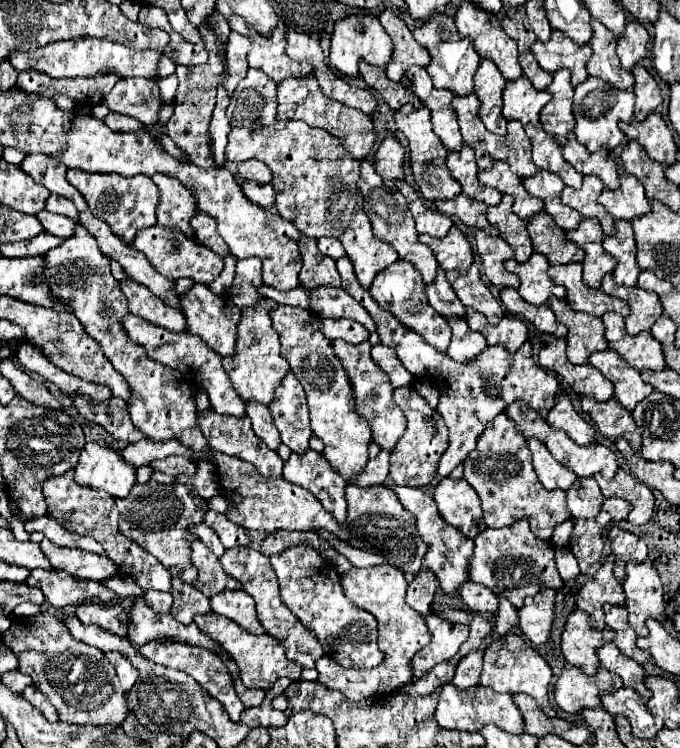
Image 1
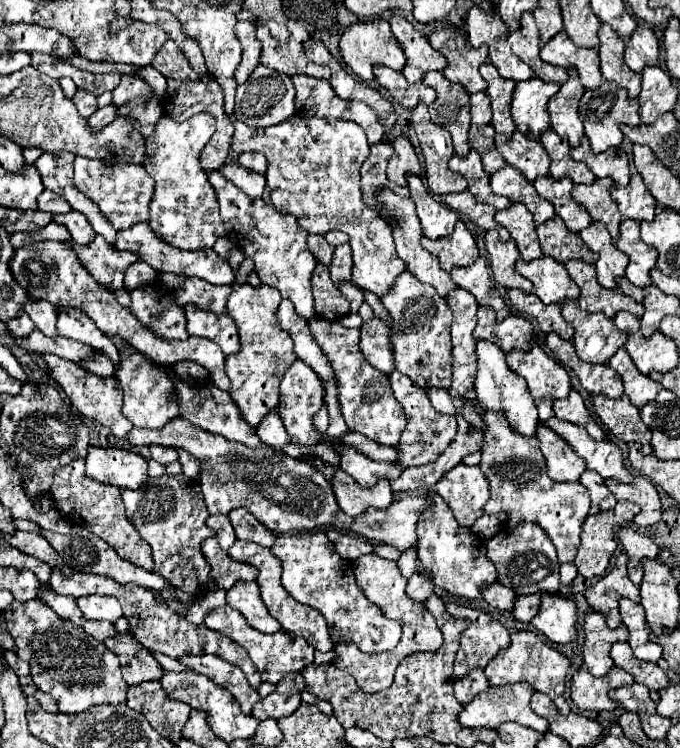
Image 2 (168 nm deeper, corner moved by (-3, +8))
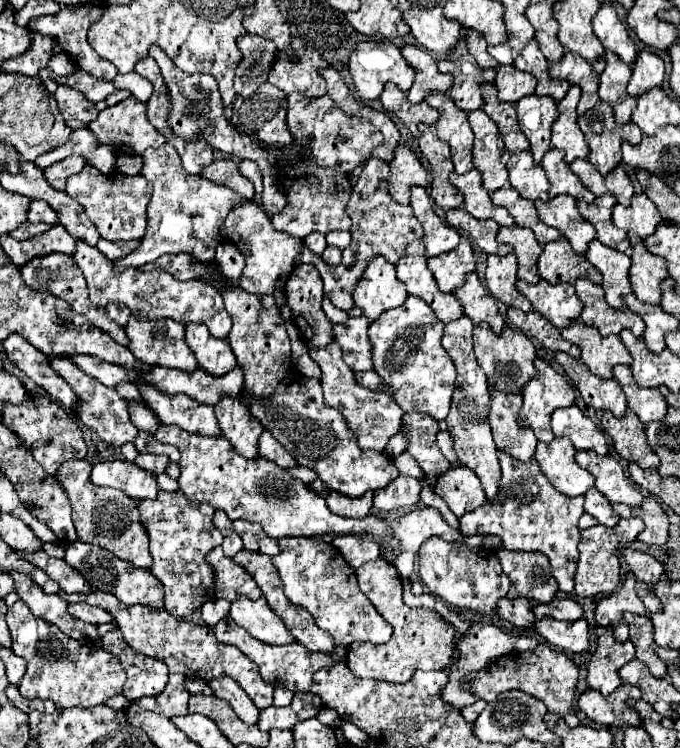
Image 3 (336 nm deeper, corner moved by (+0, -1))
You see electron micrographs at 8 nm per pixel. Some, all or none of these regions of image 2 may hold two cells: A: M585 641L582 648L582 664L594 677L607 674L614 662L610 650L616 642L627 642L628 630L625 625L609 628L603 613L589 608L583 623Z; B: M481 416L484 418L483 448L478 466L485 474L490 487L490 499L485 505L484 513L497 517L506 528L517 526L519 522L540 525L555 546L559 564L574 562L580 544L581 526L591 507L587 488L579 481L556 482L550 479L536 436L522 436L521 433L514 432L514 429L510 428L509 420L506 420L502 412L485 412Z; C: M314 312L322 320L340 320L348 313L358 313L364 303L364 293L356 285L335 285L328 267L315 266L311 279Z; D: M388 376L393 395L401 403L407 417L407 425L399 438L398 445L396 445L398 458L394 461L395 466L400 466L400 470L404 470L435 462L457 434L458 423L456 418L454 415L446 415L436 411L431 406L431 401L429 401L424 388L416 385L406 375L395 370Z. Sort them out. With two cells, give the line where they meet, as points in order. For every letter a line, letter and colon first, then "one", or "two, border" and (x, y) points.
A: one
B: one
C: two, border (339, 286), (338, 288), (348, 300), (350, 311)
D: one

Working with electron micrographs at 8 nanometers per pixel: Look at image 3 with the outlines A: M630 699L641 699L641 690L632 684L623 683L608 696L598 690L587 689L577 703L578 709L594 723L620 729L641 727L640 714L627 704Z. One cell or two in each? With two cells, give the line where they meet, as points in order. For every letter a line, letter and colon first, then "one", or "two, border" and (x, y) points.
A: one

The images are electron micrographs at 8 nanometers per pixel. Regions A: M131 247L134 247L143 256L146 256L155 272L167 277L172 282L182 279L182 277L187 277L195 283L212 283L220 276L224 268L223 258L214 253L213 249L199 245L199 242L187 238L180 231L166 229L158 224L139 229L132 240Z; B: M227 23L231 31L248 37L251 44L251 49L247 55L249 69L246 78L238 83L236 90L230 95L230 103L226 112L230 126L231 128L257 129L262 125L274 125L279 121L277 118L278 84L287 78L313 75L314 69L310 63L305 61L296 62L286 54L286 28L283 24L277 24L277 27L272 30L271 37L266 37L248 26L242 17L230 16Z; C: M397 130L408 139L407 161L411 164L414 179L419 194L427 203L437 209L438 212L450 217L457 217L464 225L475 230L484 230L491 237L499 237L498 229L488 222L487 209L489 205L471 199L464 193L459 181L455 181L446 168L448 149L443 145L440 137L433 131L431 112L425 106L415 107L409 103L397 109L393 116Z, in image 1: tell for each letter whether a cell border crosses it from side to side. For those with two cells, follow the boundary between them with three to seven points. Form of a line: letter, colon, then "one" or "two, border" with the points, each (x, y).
A: one
B: two, border (249, 68), (259, 68), (277, 84)
C: two, border (461, 193), (452, 198), (438, 198), (430, 203)

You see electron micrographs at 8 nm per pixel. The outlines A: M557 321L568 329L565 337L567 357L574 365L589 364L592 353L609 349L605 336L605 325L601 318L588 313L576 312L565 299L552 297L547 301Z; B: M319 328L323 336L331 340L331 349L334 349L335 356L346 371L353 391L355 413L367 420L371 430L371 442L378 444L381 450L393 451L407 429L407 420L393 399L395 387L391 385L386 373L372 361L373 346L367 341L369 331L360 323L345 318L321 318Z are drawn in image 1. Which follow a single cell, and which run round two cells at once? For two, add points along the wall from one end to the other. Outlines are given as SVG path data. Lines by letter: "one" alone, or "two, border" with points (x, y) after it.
A: one
B: two, border (331, 340), (338, 338), (350, 343), (366, 341)

